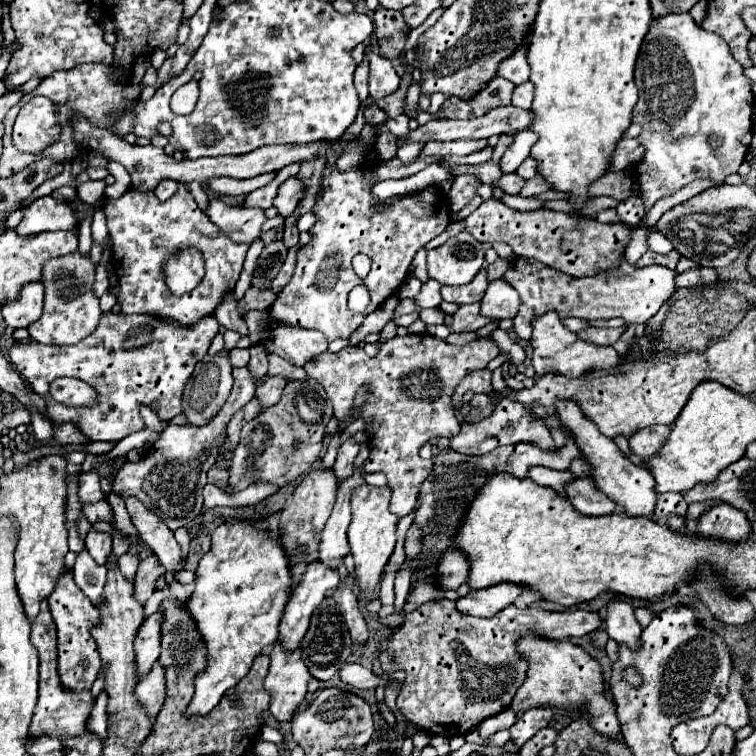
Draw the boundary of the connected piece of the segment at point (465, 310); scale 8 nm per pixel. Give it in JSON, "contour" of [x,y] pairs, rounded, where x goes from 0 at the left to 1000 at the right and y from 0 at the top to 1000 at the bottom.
{"contour":[[[634,401],[607,406],[607,411],[599,417],[599,427],[597,427],[594,438],[597,440],[615,440],[615,438],[631,438],[631,435],[642,433],[647,425],[642,419],[636,419],[634,409],[636,409]]]}

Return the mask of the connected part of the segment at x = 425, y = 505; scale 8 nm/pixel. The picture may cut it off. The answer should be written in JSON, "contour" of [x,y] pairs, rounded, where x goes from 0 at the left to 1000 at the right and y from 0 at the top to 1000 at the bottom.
{"contour":[[[747,570],[747,578],[750,578],[750,589],[745,594],[737,594],[734,599],[721,599],[716,597],[713,591],[702,589],[702,586],[684,586],[684,589],[671,589],[671,591],[657,591],[655,597],[644,599],[644,602],[636,602],[636,604],[618,604],[618,602],[610,602],[610,599],[602,599],[599,594],[594,594],[589,602],[586,599],[578,599],[573,607],[575,607],[575,618],[573,618],[573,626],[565,631],[565,636],[557,642],[557,652],[554,652],[554,673],[549,676],[549,692],[557,694],[560,700],[560,729],[554,737],[549,737],[546,742],[536,742],[536,747],[546,747],[552,745],[552,758],[554,758],[554,769],[549,774],[549,782],[541,784],[538,790],[538,800],[533,803],[533,811],[520,811],[515,819],[515,829],[525,832],[536,813],[544,811],[546,806],[552,806],[554,800],[565,798],[565,795],[573,795],[578,792],[586,782],[581,776],[575,776],[578,771],[570,771],[570,766],[565,769],[565,763],[570,761],[570,755],[575,753],[575,742],[599,724],[599,710],[607,700],[607,692],[610,692],[610,684],[615,681],[615,671],[620,671],[620,665],[626,663],[631,647],[639,642],[639,636],[652,628],[652,626],[673,626],[679,631],[694,631],[697,628],[697,620],[705,618],[705,615],[718,615],[718,618],[726,618],[726,620],[739,620],[739,623],[747,623],[753,618],[753,612],[761,607],[761,604],[769,604],[769,597],[766,591],[761,589],[761,583],[750,575]]]}

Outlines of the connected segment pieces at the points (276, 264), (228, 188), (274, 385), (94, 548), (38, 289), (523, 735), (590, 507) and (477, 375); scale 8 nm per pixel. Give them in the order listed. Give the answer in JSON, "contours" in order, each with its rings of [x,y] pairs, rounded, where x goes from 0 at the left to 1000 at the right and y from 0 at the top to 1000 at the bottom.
{"contours":[[[[374,319],[356,321],[340,343],[340,353],[337,353],[332,377],[340,382],[358,382],[358,372],[366,366],[372,351],[377,348],[377,340],[380,340],[380,329]]],[[[351,229],[351,231],[340,231],[332,237],[303,237],[303,234],[284,234],[276,239],[276,253],[279,255],[290,255],[290,258],[327,258],[343,247],[351,247],[358,237],[364,237],[364,229]]],[[[353,499],[353,501],[348,501],[348,507],[340,512],[340,525],[343,525],[343,530],[345,530],[345,536],[348,536],[348,541],[353,541],[356,536],[361,536],[361,533],[366,533],[369,530],[369,525],[372,525],[372,520],[374,520],[374,512],[380,509],[380,504],[382,501],[377,501],[377,499]]],[[[120,697],[112,710],[112,724],[128,745],[139,745],[144,729],[147,729],[147,710],[144,710],[144,705],[131,705]]],[[[44,372],[38,377],[30,377],[28,393],[12,403],[4,403],[4,419],[12,433],[38,433],[49,419],[54,419],[57,411],[57,377],[52,372]]],[[[710,935],[710,938],[700,938],[694,943],[687,943],[684,956],[676,962],[676,980],[681,980],[684,985],[697,983],[713,964],[726,959],[729,946],[731,943],[726,935]]],[[[761,631],[747,642],[750,660],[771,681],[803,681],[816,673],[816,668],[795,652],[779,631]]],[[[634,488],[634,491],[626,491],[620,493],[604,515],[612,515],[612,520],[618,517],[626,517],[626,520],[647,520],[652,522],[655,515],[649,509],[649,491],[647,488]]]]}

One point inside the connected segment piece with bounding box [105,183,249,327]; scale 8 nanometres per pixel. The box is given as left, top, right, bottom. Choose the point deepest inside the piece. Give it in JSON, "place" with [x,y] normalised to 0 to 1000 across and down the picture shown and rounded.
{"place":[192,307]}

